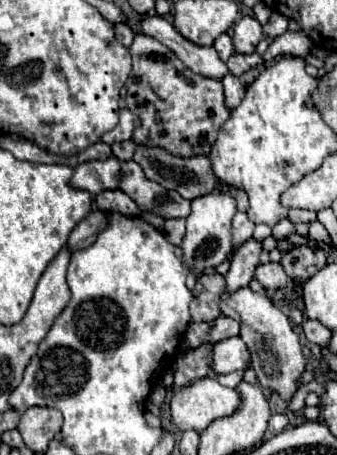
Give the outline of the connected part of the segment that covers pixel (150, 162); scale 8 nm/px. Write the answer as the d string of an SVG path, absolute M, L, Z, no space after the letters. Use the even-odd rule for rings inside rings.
M139 145L135 155L133 155L133 161L137 161L145 175L157 183L161 183L165 189L175 189L181 193L181 197L185 199L195 199L199 195L205 195L205 193L211 193L215 187L223 187L225 191L229 191L235 199L237 199L237 207L239 211L247 211L249 203L247 203L247 195L239 189L231 189L229 185L223 185L211 171L211 163L209 163L209 157L189 157L189 159L181 159L181 157L175 157L171 153L167 153L165 149L159 149L159 147L143 147Z

